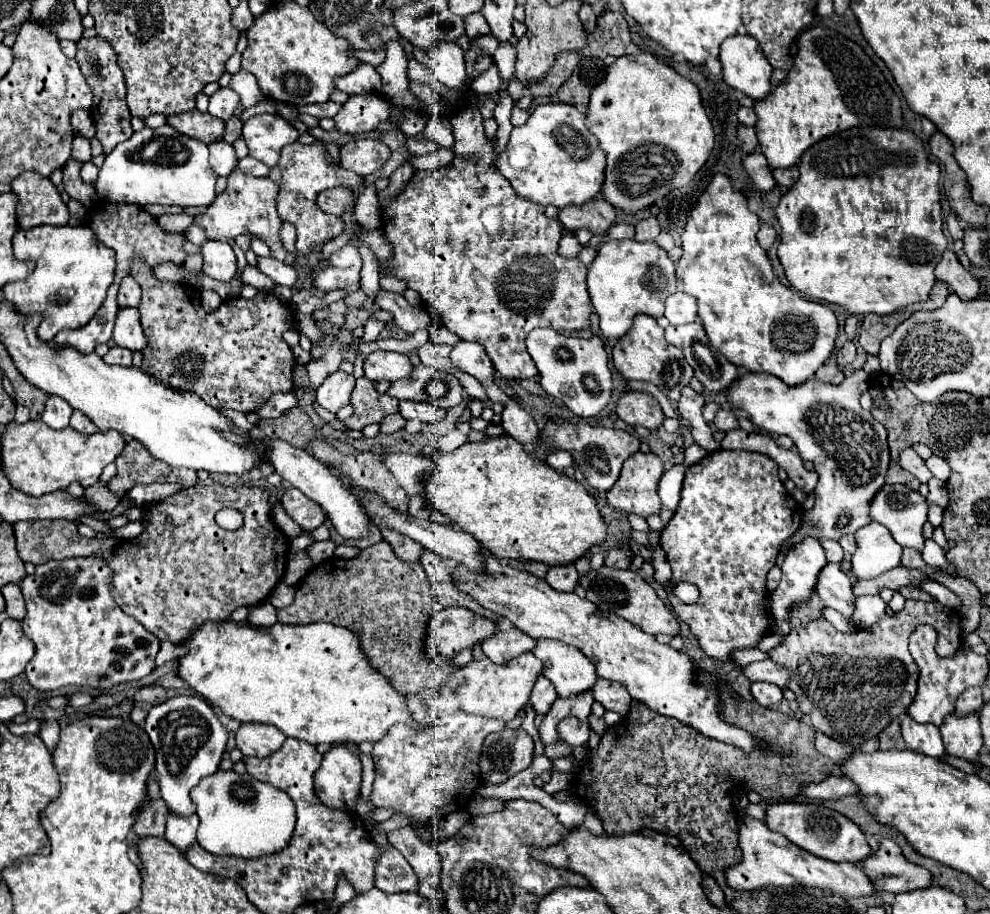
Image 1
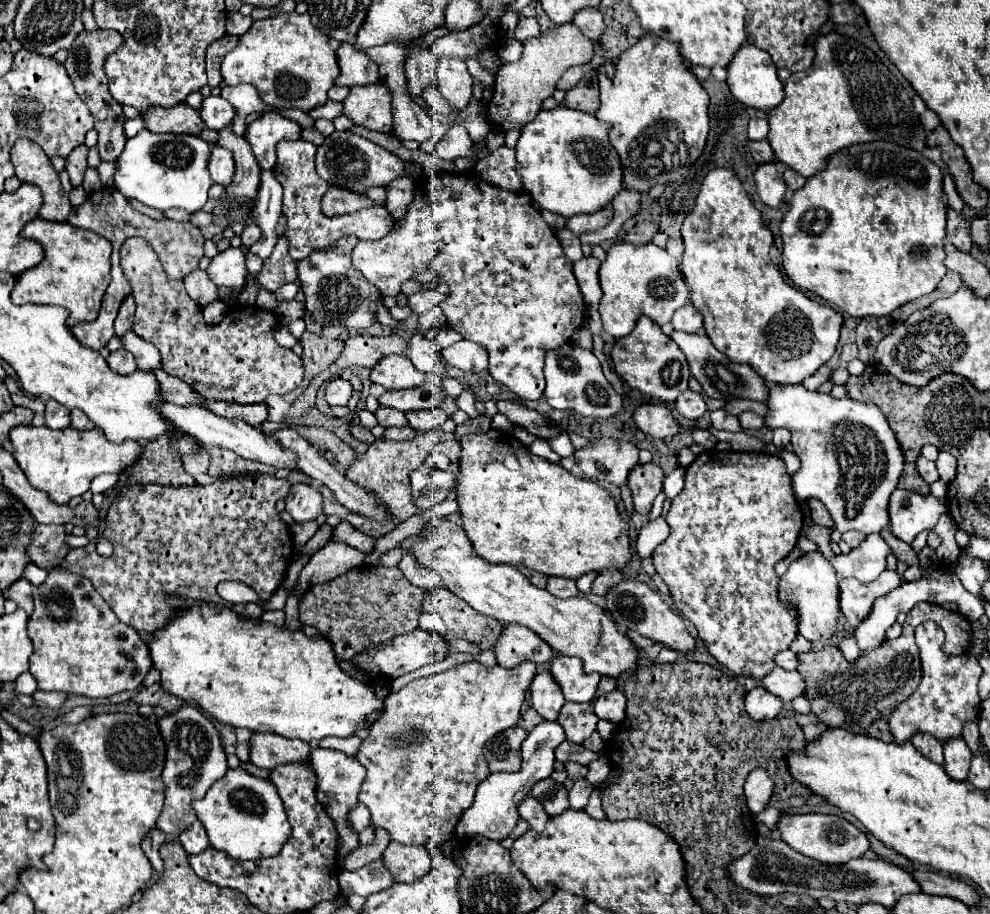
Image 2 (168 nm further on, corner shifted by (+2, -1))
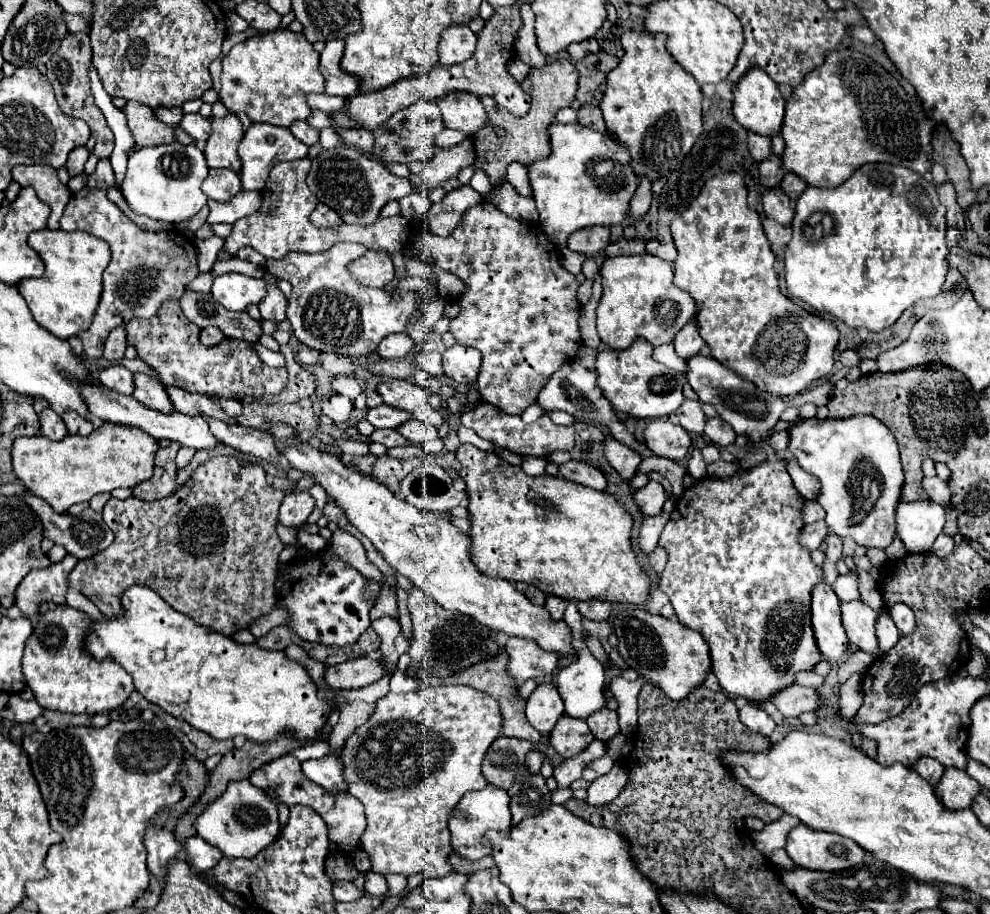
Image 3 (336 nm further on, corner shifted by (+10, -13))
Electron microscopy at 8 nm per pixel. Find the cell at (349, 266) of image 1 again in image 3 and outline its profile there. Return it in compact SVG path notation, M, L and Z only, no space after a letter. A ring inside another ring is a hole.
M340 242L318 254L294 252L278 260L266 260L266 272L292 284L286 314L294 336L308 348L350 358L368 358L382 338L406 332L410 324L416 324L416 320L424 316L416 292L404 292L404 296L394 300L394 290L362 286L362 282L352 278L350 264L366 252L366 246Z

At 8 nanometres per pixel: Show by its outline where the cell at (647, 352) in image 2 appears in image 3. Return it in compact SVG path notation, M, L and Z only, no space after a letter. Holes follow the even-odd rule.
M638 338L628 350L602 350L596 356L596 386L610 400L614 412L624 412L634 418L664 418L680 408L684 402L680 372L672 372L652 358L652 344Z

